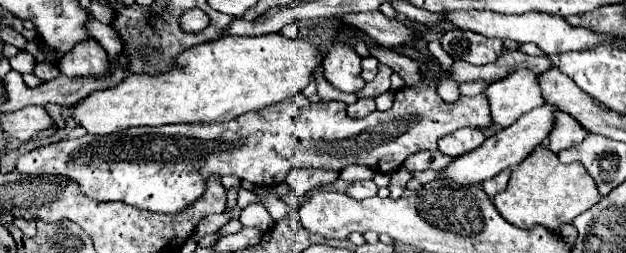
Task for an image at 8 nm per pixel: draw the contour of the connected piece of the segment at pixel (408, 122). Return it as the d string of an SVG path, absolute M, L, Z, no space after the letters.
M425 76L425 84L419 88L405 86L395 92L395 102L385 112L371 112L365 118L349 118L343 102L319 102L307 108L297 108L291 100L283 100L261 112L245 112L229 122L215 124L163 124L163 126L133 126L107 136L85 134L77 140L61 140L49 146L35 148L23 154L17 162L17 172L33 176L65 176L79 186L79 190L93 200L121 200L137 208L145 208L161 214L177 214L191 206L207 190L209 176L237 176L255 186L277 186L285 182L291 168L325 168L337 170L351 164L367 166L375 172L391 174L403 166L409 154L423 150L437 150L437 140L463 126L485 128L491 124L489 104L483 94L475 98L461 96L455 104L445 104L437 94L433 80Z

